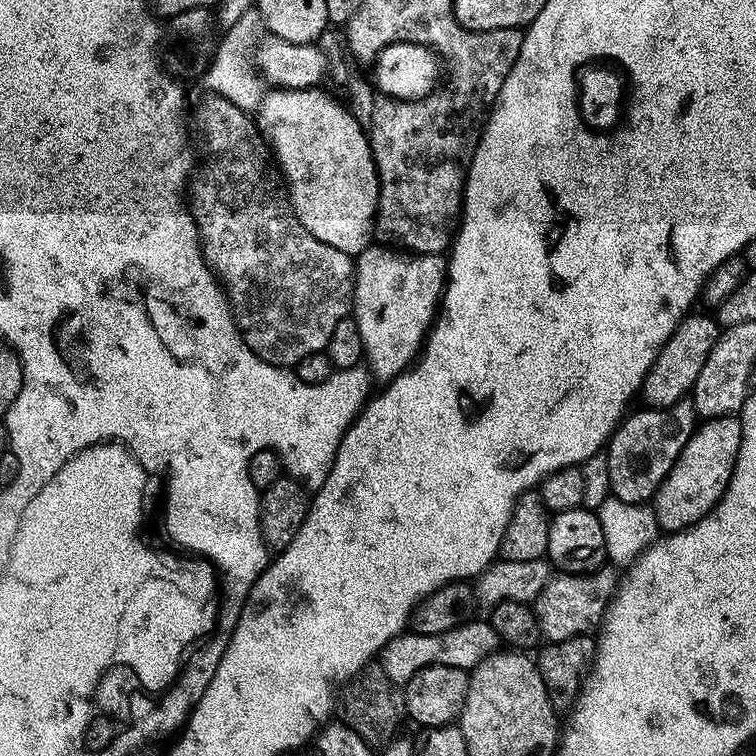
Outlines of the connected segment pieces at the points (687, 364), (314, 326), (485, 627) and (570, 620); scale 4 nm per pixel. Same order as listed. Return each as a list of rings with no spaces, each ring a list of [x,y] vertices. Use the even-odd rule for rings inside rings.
[[[689,314],[684,317],[683,320],[681,320],[680,325],[676,327],[673,332],[670,334],[670,338],[665,342],[665,344],[662,346],[662,350],[658,350],[658,358],[654,358],[654,362],[650,366],[650,370],[644,375],[644,381],[642,382],[642,386],[640,387],[640,391],[638,393],[639,399],[644,399],[645,402],[643,402],[645,405],[647,405],[648,408],[668,408],[672,407],[675,404],[679,403],[680,401],[683,401],[685,397],[689,395],[692,391],[692,387],[694,386],[694,382],[698,382],[698,374],[702,374],[702,366],[706,366],[706,358],[710,354],[710,350],[714,345],[716,345],[716,340],[720,337],[721,334],[721,327],[719,324],[716,323],[715,319],[711,315],[708,316],[695,316],[695,314]]]
[[[212,94],[207,98],[209,100],[202,101],[200,109],[194,112],[194,132],[195,135],[196,132],[200,135],[200,140],[204,143],[204,152],[212,160],[206,161],[201,168],[199,165],[198,171],[195,173],[194,179],[190,184],[190,211],[196,223],[196,230],[200,235],[200,249],[204,251],[204,261],[208,263],[208,269],[214,273],[216,279],[220,282],[220,287],[224,289],[224,295],[228,298],[228,305],[232,307],[232,317],[236,320],[242,320],[240,334],[244,338],[244,345],[258,358],[265,360],[267,364],[294,366],[302,358],[306,358],[306,354],[325,351],[330,342],[330,334],[334,334],[334,326],[338,326],[338,322],[349,319],[350,313],[354,308],[352,298],[354,260],[349,253],[342,250],[334,250],[334,246],[326,246],[326,242],[318,242],[318,238],[314,238],[314,234],[310,234],[310,230],[306,230],[306,226],[302,226],[302,222],[298,222],[298,218],[292,209],[292,199],[288,196],[286,181],[258,127],[257,121],[253,117],[251,120],[248,117],[251,115],[245,109],[238,107],[234,102],[228,101],[225,97]],[[274,272],[276,272],[276,280],[278,280],[276,284],[280,284],[282,288],[288,286],[292,290],[292,294],[288,298],[282,296],[282,298],[274,300]],[[256,280],[266,286],[266,288],[260,288],[264,294],[240,292],[240,290],[250,290]]]
[[[469,618],[463,624],[454,626],[454,630],[446,630],[442,634],[418,634],[405,630],[394,637],[378,654],[378,663],[382,670],[386,670],[386,678],[392,680],[393,685],[403,686],[426,666],[441,664],[471,670],[479,666],[491,652],[501,647],[502,641],[498,633],[490,627],[487,619]]]
[[[608,564],[597,568],[592,573],[560,572],[553,575],[532,603],[535,616],[538,618],[541,637],[552,643],[564,641],[572,636],[589,635],[595,631],[603,623],[607,608],[619,587],[619,581],[617,569]]]

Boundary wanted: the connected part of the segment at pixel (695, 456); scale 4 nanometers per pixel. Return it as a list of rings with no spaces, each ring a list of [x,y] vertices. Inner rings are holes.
[[[735,415],[713,416],[705,419],[695,429],[655,493],[654,509],[656,518],[659,527],[665,533],[681,532],[684,528],[689,528],[691,524],[696,524],[720,501],[722,494],[728,489],[730,478],[734,474],[734,462],[738,458],[738,450],[741,446],[742,426]]]

